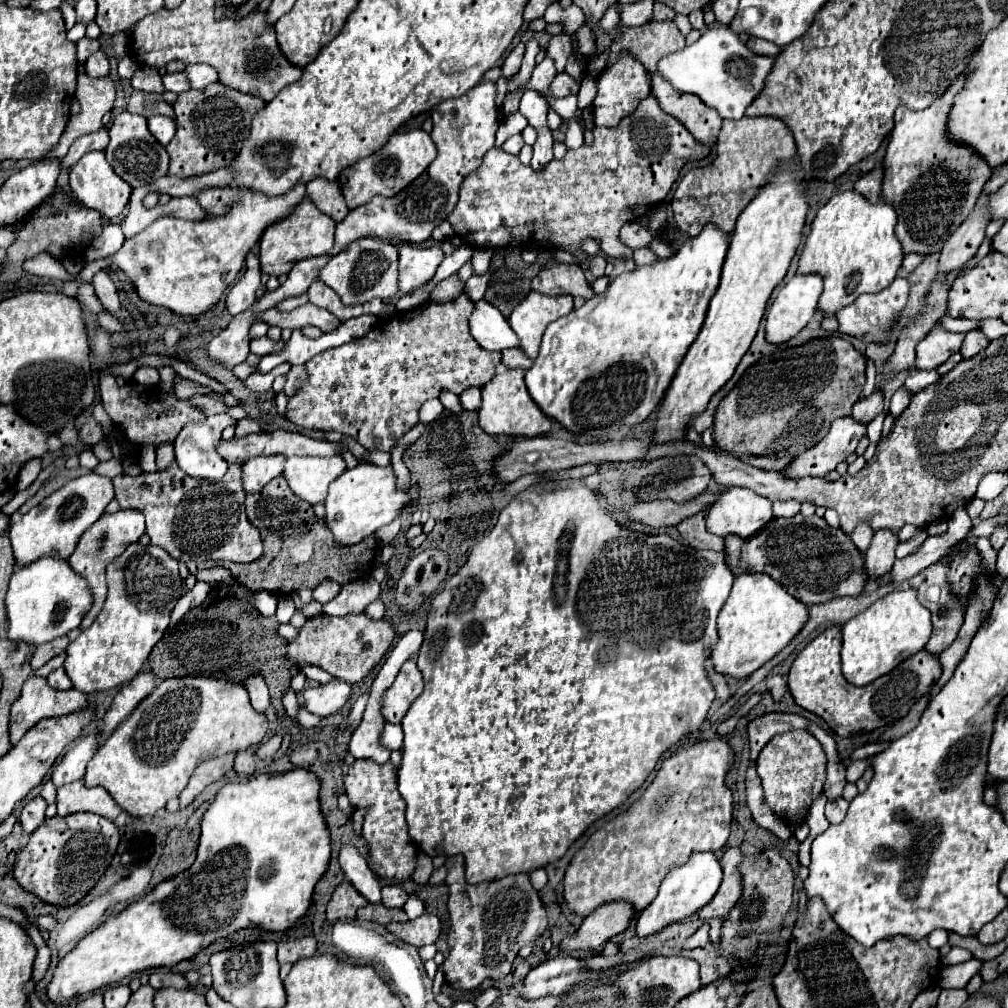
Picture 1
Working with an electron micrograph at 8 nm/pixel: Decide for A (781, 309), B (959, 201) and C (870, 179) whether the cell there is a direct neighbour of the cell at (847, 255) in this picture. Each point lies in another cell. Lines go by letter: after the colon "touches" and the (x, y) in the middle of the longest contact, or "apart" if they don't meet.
A: touches (822, 284)
B: touches (895, 224)
C: touches (866, 198)

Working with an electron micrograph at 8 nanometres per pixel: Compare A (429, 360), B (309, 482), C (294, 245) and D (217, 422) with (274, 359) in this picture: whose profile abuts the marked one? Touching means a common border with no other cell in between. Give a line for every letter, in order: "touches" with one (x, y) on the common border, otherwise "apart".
A: touches (314, 356)
B: apart
C: apart
D: apart

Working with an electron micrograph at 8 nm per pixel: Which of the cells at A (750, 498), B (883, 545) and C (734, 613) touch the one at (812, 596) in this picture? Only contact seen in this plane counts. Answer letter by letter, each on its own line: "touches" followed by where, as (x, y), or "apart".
A: touches (748, 536)
B: touches (864, 565)
C: touches (778, 582)

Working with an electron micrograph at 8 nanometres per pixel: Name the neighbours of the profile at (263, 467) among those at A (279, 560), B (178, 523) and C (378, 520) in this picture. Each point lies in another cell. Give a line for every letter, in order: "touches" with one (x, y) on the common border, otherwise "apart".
A: touches (264, 485)
B: touches (241, 481)
C: apart

